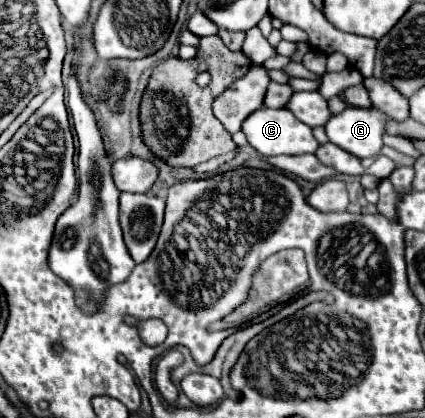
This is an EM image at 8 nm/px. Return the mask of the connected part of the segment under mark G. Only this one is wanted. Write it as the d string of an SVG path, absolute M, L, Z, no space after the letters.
M375 107L371 109L345 109L339 115L333 115L327 125L327 137L337 147L345 149L347 153L363 159L379 155L383 147L383 133L385 121L389 117Z

